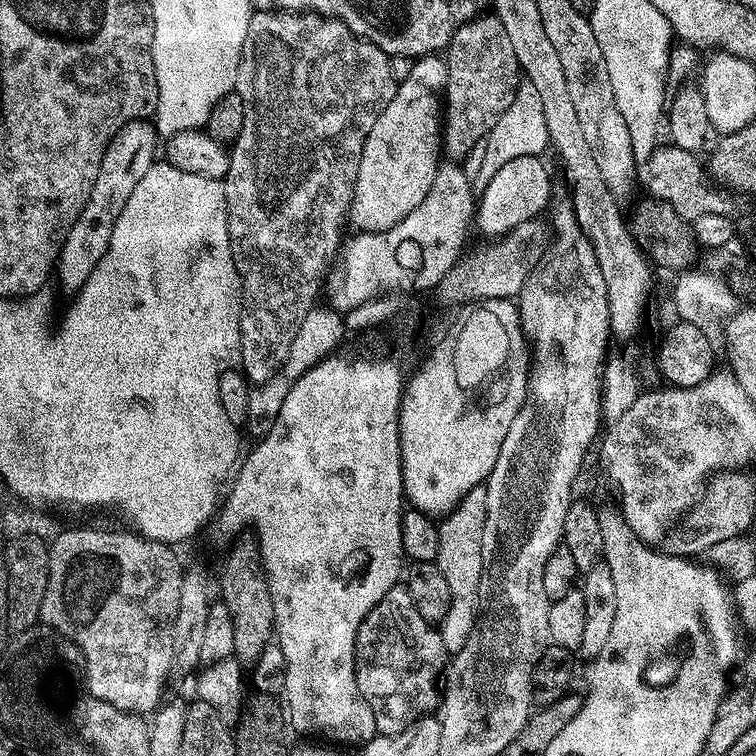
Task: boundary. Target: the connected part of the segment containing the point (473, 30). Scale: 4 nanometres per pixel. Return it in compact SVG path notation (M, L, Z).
M490 12L474 16L455 31L448 43L444 61L447 86L442 118L442 148L447 157L460 160L474 151L508 110L522 81L522 73L506 28Z

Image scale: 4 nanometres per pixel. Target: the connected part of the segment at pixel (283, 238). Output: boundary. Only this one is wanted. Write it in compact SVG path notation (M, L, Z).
M256 10L249 15L246 42L240 44L240 65L234 77L234 91L244 103L242 134L231 145L228 158L228 173L223 178L226 227L232 235L232 252L236 255L236 269L240 272L242 285L242 311L240 314L240 354L242 371L253 385L263 386L283 369L290 354L290 346L311 308L317 307L316 295L321 295L322 285L342 248L340 235L349 219L354 198L354 186L358 178L358 162L362 162L362 146L370 134L370 126L386 110L390 98L394 98L398 76L392 73L393 57L379 44L356 36L334 16L319 12L286 12L283 10Z

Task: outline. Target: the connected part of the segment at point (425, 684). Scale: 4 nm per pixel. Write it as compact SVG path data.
M407 587L391 588L376 603L374 610L366 614L356 639L358 690L368 699L368 705L374 714L374 726L377 733L382 736L393 736L406 730L421 716L429 715L437 707L438 681L445 668L446 653L439 631L433 625L428 624L426 618L422 618L422 614L418 614L418 606L414 606L414 598L410 598Z

